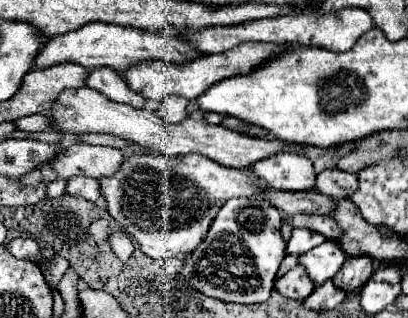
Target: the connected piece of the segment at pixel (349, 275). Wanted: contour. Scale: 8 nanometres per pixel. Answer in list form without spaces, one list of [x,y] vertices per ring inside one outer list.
[[[349,256],[343,268],[333,276],[333,284],[347,292],[361,288],[373,274],[369,256]]]

